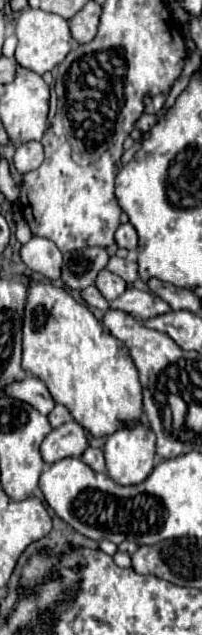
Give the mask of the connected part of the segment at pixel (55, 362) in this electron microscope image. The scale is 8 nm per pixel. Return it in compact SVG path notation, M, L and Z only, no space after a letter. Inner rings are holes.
M23 276L23 280L27 282L27 304L23 314L23 368L37 376L49 388L53 400L67 406L71 416L93 436L105 436L113 432L117 424L131 424L133 420L139 420L143 396L137 380L137 368L127 346L111 336L93 312L85 304L77 302L67 290L53 284L35 282L29 276Z

